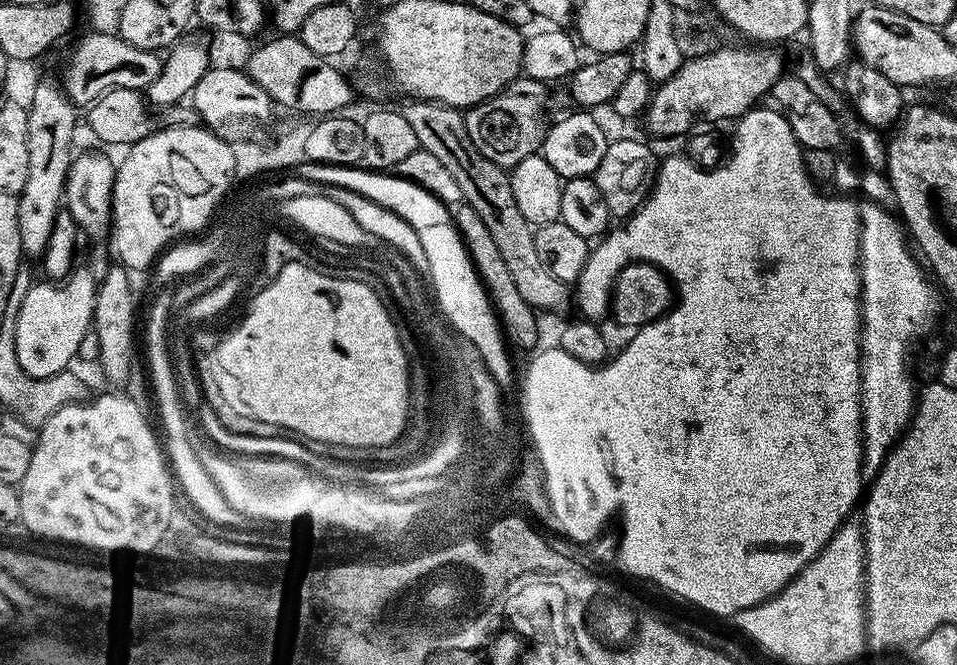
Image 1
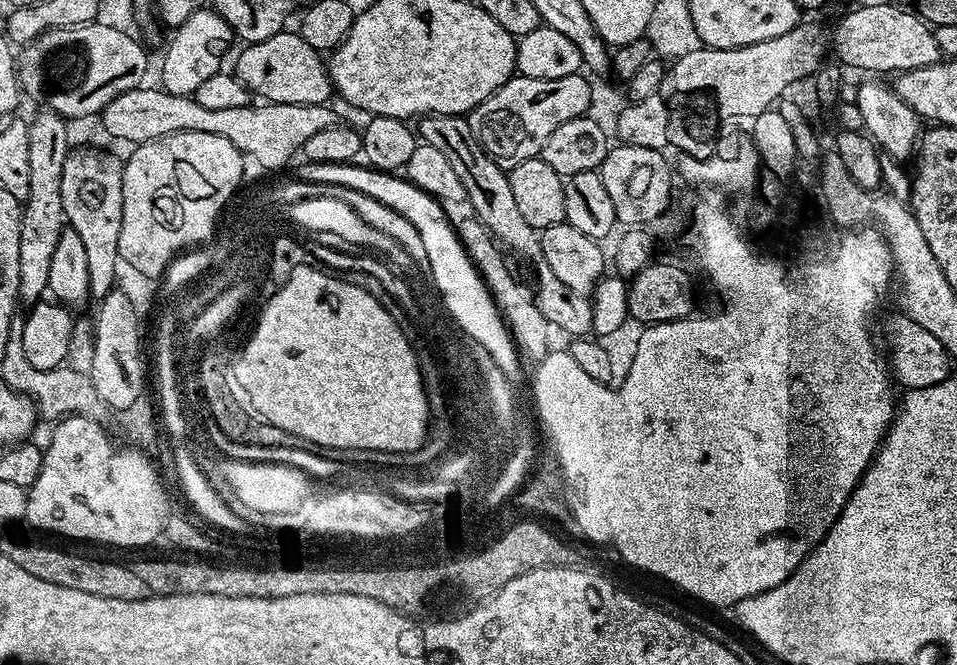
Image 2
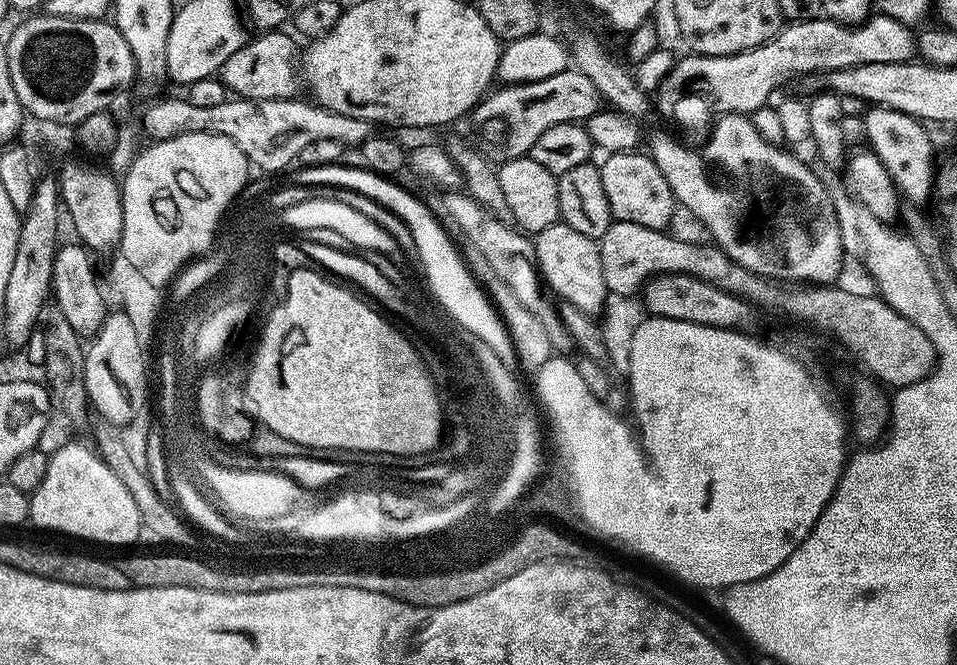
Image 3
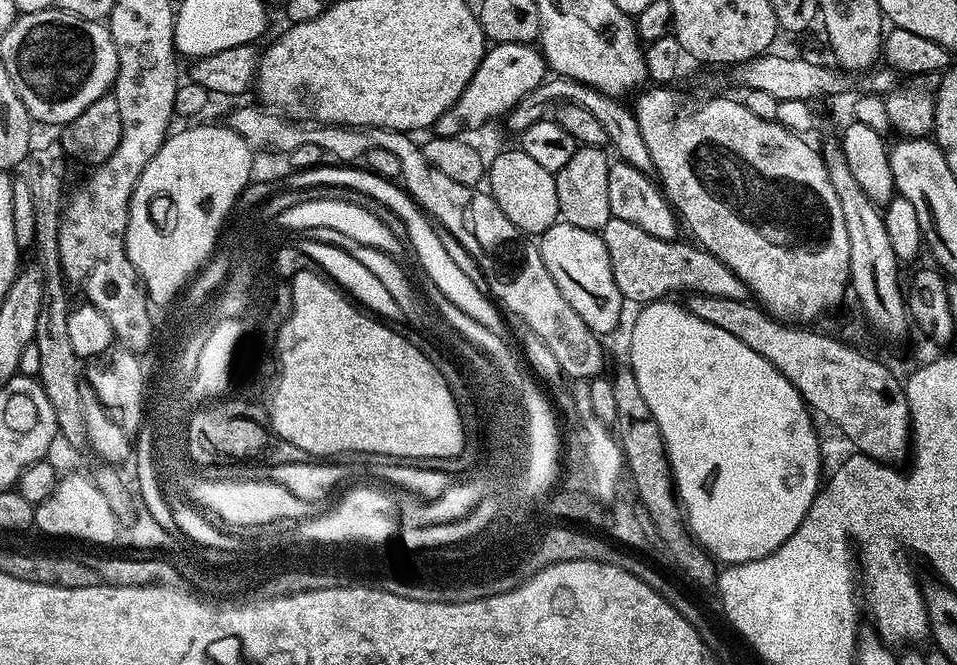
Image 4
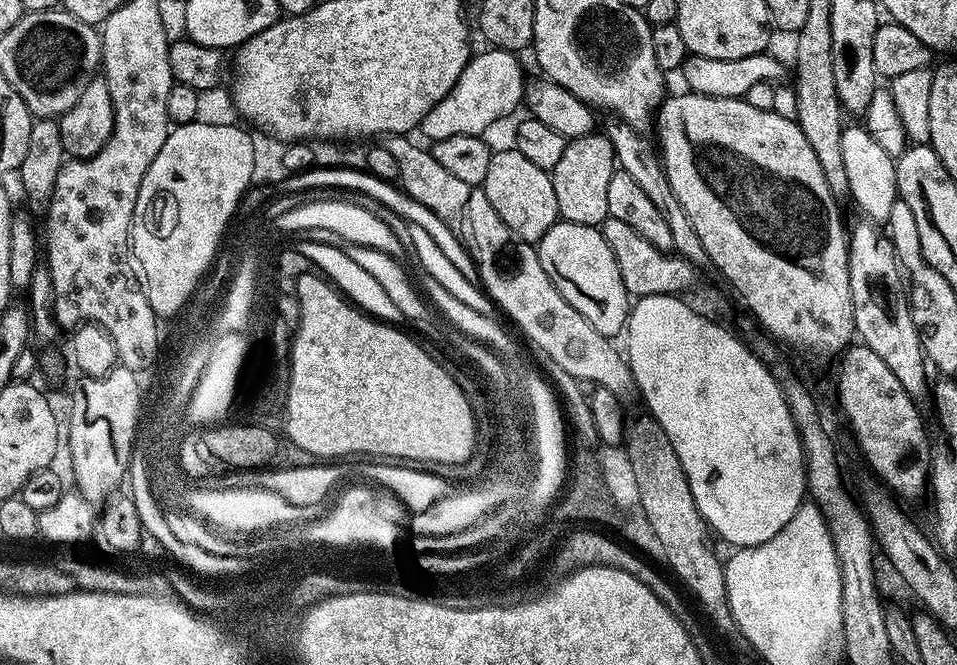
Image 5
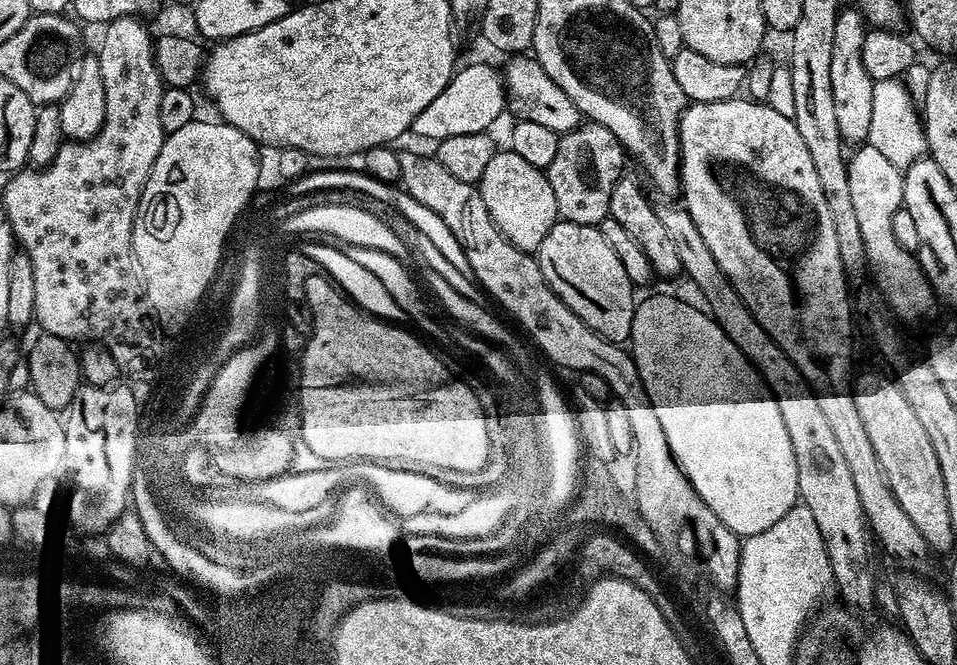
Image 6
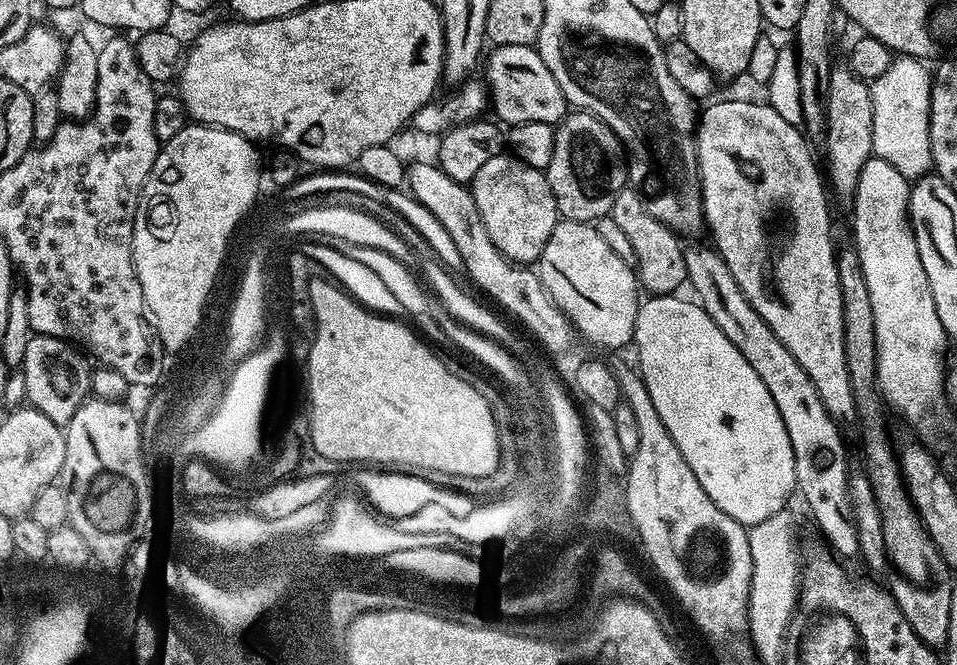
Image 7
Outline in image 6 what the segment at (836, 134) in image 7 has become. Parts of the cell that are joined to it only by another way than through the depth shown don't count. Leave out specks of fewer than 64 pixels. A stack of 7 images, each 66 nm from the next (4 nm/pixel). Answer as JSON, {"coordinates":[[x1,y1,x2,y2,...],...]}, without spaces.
{"coordinates":[[845,7,834,22,834,51,830,57,830,87,834,94,834,111,838,134,845,145,859,146,867,141,874,118,874,82,862,66,862,42,866,21,859,8]]}

